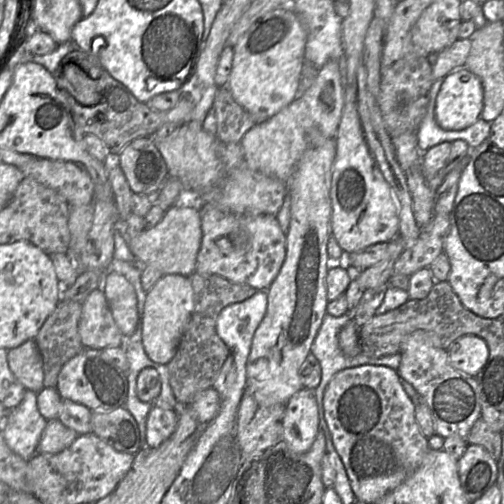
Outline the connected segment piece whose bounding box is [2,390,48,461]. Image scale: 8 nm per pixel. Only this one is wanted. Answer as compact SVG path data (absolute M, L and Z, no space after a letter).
M26 390L22 402L7 414L7 424L2 433L6 445L14 453L29 461L38 451L38 445L43 435L44 429L47 426L46 420L39 412L37 407L36 392Z

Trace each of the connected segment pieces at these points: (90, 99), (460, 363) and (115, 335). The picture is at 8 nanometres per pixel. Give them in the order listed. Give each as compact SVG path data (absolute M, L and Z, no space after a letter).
M76 63L66 64L62 69L61 78L63 87L79 104L94 106L100 101L101 94L97 82Z
M464 335L448 349L451 365L459 372L475 377L484 367L489 349L484 339L476 335Z
M95 289L81 303L78 332L85 348L103 350L125 346L126 338L119 330L102 289Z

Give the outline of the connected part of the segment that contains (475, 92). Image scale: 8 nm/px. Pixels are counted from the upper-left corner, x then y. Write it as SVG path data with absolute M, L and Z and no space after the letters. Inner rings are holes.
M461 67L443 78L436 98L435 119L444 130L460 131L481 118L483 105L481 80Z

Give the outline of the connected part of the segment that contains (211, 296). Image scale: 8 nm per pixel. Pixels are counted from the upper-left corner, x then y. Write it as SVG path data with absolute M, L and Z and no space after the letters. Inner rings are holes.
M194 272L190 281L194 293L193 313L174 357L167 364L170 385L178 406L190 406L198 392L213 388L227 358L228 348L216 331L216 321L221 311L228 305L249 299L257 292L249 285L235 284L216 274Z

